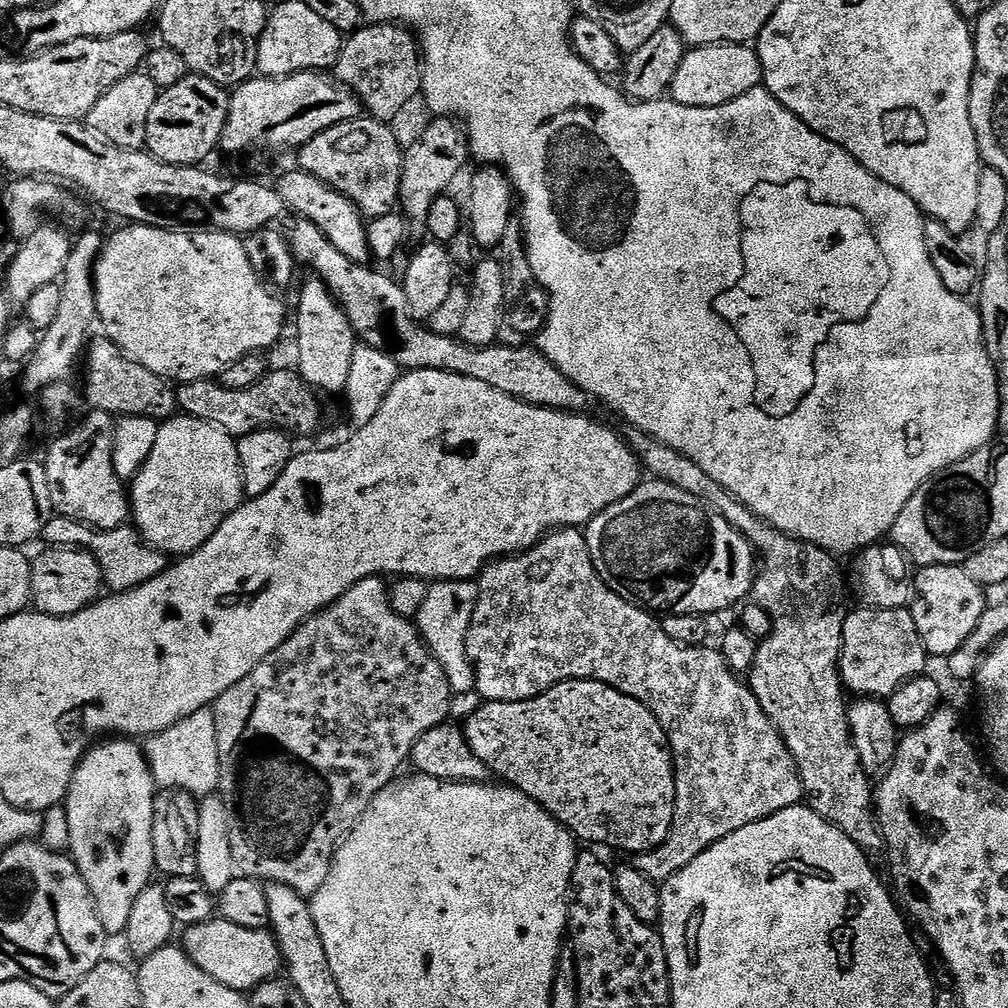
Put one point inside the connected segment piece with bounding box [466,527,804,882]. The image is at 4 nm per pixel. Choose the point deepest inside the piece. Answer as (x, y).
(543, 616)

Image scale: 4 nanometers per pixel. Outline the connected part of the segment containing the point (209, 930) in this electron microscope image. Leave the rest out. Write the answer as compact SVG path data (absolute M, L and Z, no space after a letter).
M213 918L201 924L190 924L183 929L184 953L198 966L198 970L206 970L214 982L222 982L222 986L230 986L235 992L251 993L252 989L271 980L281 971L282 957L276 938L271 931L259 928L246 930L246 926L234 926L234 922L226 922Z

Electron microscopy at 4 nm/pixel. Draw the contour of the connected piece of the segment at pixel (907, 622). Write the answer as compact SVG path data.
M865 606L857 607L857 612L854 610L849 611L845 618L845 628L844 628L844 637L841 642L841 654L840 654L840 679L847 691L849 693L855 694L860 698L887 698L895 692L896 688L899 684L904 684L910 678L914 678L915 676L921 675L925 671L924 668L930 663L930 657L928 651L924 649L924 643L922 642L922 638L918 634L918 626L914 626L914 618L912 617L911 611L907 607L902 608L892 608L892 609L880 609L880 608L869 608Z

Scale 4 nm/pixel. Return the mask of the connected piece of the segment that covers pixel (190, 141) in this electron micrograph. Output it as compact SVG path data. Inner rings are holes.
M189 74L174 82L174 86L157 95L154 110L150 110L150 122L146 126L147 151L167 164L203 165L204 159L220 148L229 99L229 93L221 85L205 76Z

